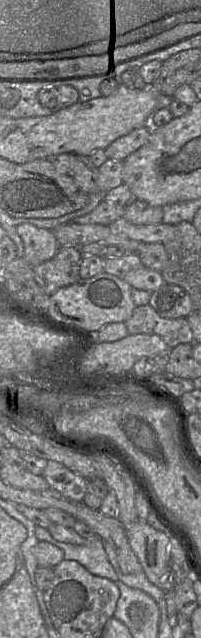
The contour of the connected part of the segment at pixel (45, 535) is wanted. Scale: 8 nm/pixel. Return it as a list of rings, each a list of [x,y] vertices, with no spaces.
[[[36,526],[36,537],[39,541],[47,541],[62,549],[66,560],[75,560],[91,574],[118,583],[118,576],[108,560],[101,537],[88,538],[83,545],[73,545],[56,540],[48,529],[41,526]]]

